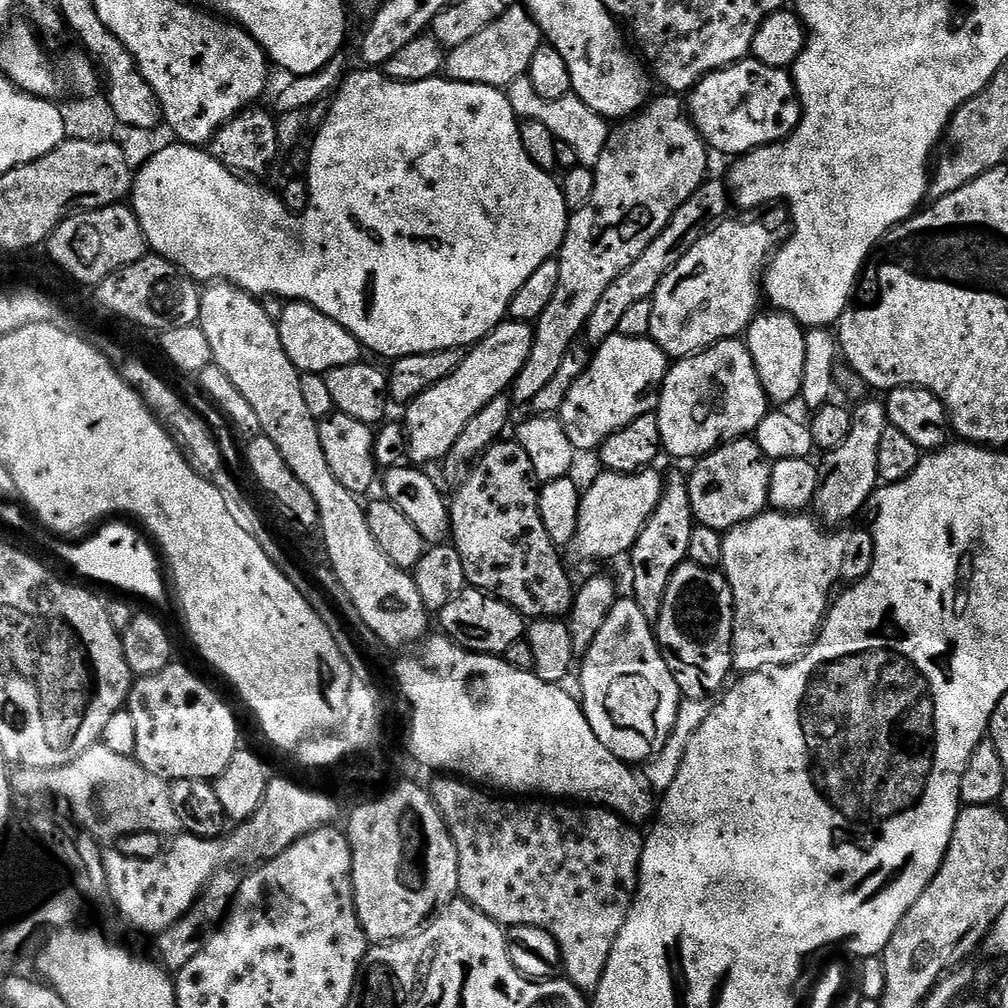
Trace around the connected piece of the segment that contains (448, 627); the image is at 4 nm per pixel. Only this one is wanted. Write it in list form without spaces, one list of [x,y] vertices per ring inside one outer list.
[[[471,586],[465,587],[458,598],[446,602],[438,613],[440,620],[439,631],[453,640],[459,648],[468,652],[476,652],[479,656],[500,656],[514,642],[525,639],[526,620],[518,610],[514,610],[497,596],[489,596],[487,592],[480,592]]]

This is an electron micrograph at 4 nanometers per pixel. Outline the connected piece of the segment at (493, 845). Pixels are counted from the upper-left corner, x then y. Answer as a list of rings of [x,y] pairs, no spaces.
[[[436,779],[440,780],[430,784],[430,791],[458,850],[459,895],[501,926],[534,926],[549,932],[560,947],[560,963],[566,979],[585,994],[595,993],[616,936],[636,899],[645,837],[639,836],[636,833],[639,831],[623,816],[607,808],[573,806],[568,802],[527,804],[524,798],[499,800],[479,792],[484,790],[463,779]]]

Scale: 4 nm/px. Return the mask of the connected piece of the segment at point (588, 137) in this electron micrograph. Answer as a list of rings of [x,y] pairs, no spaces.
[[[519,76],[514,83],[509,84],[506,95],[517,118],[537,120],[542,122],[542,126],[550,126],[550,130],[557,140],[566,142],[566,146],[574,146],[574,151],[578,153],[580,164],[583,167],[595,169],[608,141],[609,121],[599,116],[594,110],[590,110],[590,106],[586,106],[586,102],[582,102],[574,94],[563,96],[557,100],[542,98],[542,94],[538,94],[538,90],[534,90],[534,86],[528,81],[527,76]]]

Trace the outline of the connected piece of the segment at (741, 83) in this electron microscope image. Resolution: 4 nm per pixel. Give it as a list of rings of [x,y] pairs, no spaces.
[[[755,58],[739,60],[736,64],[701,78],[687,97],[686,107],[692,123],[700,131],[709,149],[713,153],[721,152],[724,156],[732,156],[731,158],[739,158],[745,152],[752,152],[755,148],[765,148],[768,144],[776,144],[786,139],[799,126],[800,115],[804,112],[791,71],[766,66]]]

